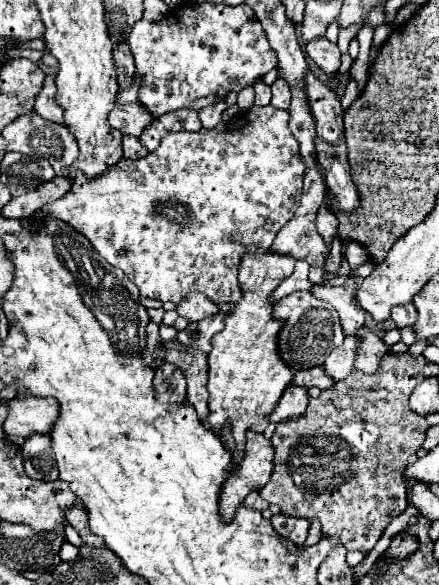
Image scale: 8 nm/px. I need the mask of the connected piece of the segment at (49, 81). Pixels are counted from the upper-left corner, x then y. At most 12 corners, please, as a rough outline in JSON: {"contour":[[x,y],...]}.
{"contour":[[46,75],[34,111],[64,125],[64,111],[56,107],[56,75]]}

